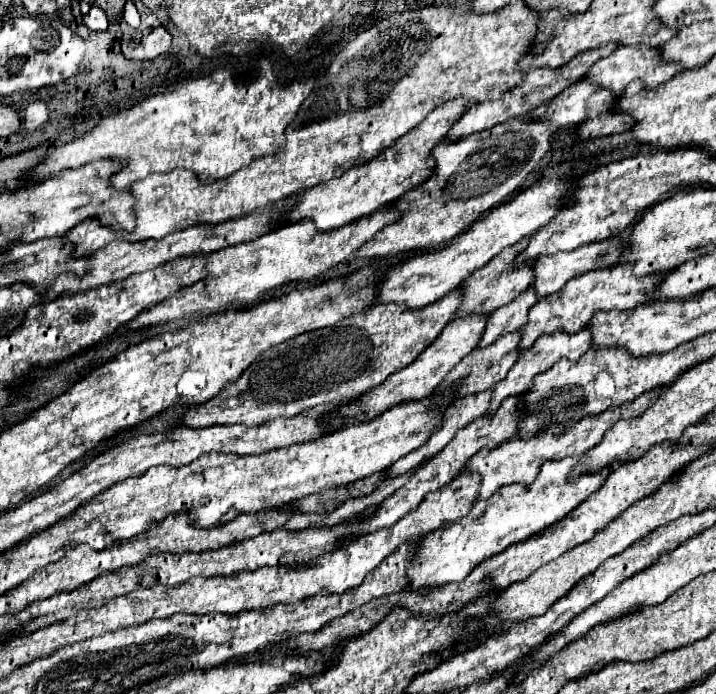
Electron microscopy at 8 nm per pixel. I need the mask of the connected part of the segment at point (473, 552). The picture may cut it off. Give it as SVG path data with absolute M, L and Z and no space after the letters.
M568 458L562 462L550 460L542 466L530 488L524 484L510 484L500 488L488 500L476 502L468 516L426 534L416 550L414 560L408 566L408 576L412 580L410 588L422 590L426 586L442 586L464 580L482 560L488 560L490 556L506 550L506 546L518 540L526 540L526 536L534 536L534 532L542 532L542 528L562 520L562 516L572 512L582 500L596 492L610 472L602 470L592 474L582 470L578 478L570 480L578 464L580 458Z

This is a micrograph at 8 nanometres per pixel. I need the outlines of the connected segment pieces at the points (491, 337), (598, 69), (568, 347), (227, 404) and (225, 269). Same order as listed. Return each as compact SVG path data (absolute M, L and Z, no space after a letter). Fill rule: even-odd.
M528 288L510 304L494 310L486 324L486 332L484 332L478 348L486 348L486 346L494 344L502 334L520 330L528 322L528 310L532 308L532 304L536 304L536 300L538 300L536 290Z
M638 44L638 46L620 46L608 58L598 60L584 78L588 78L594 84L600 84L600 88L610 88L614 92L620 92L636 78L644 80L648 84L648 88L656 88L656 86L668 82L670 78L674 78L678 72L680 72L680 66L676 62L672 64L662 58L662 46Z
M586 328L582 332L576 332L576 334L566 334L562 330L558 332L552 332L552 334L542 334L532 348L528 348L526 352L522 352L520 360L512 366L512 370L508 372L508 376L498 382L494 386L494 400L492 400L492 406L490 406L490 414L502 404L504 398L508 398L510 394L522 394L526 392L526 388L532 388L534 384L534 378L546 370L550 370L562 356L566 356L568 360L578 360L580 356L584 356L588 350L592 348L592 332Z
M454 288L452 292L442 296L442 300L436 300L426 308L408 308L406 304L376 304L374 308L354 314L330 328L296 336L294 340L288 340L286 344L280 344L278 348L266 352L266 356L254 362L242 374L242 378L222 388L218 396L214 396L202 406L190 408L182 416L182 424L200 428L212 424L262 424L266 420L272 420L274 416L296 416L298 412L304 412L314 404L330 402L336 398L356 398L382 384L390 374L410 366L422 354L422 350L426 350L438 338L442 328L452 320L454 312L460 308L460 302L462 302L462 288ZM346 344L352 344L350 354L340 352L342 348L338 348Z
M386 206L376 210L374 214L366 214L360 220L354 220L330 232L316 230L314 222L310 220L298 220L286 224L286 228L278 228L278 232L270 232L270 236L260 236L258 240L234 244L218 252L212 252L208 256L208 266L206 266L210 268L210 276L206 276L202 284L194 284L194 288L182 288L182 292L176 292L170 300L158 304L158 308L150 308L150 312L142 312L142 316L138 316L138 320L132 320L128 326L132 330L136 330L138 326L158 328L172 322L180 322L198 312L216 312L230 304L256 302L268 290L284 286L288 282L314 280L322 276L326 270L330 270L332 266L350 258L380 228L398 220L398 216L400 216L398 212Z

